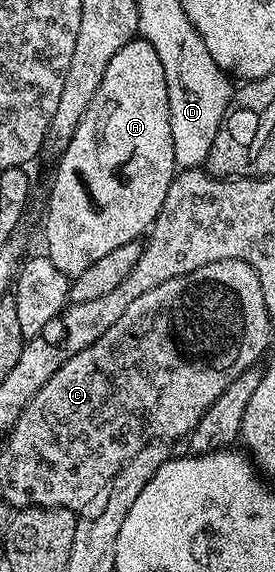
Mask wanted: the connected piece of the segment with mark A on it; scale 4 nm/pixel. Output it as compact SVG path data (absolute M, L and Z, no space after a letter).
M134 37L129 43L122 45L122 49L118 49L118 53L114 53L110 65L106 65L106 73L102 76L102 85L98 85L98 93L94 93L94 101L90 101L90 109L86 109L78 129L74 129L74 137L70 141L70 145L66 145L66 149L60 154L55 167L56 176L52 179L52 192L48 195L48 212L44 215L44 243L48 246L46 248L48 259L54 261L54 266L62 269L64 275L78 276L84 270L90 269L90 265L94 265L94 261L106 257L106 253L111 253L122 245L135 243L141 237L147 236L152 222L156 220L162 209L162 201L166 201L166 193L170 189L172 178L178 173L174 161L174 137L170 129L166 73L162 73L162 61L158 61L158 53L154 53L154 45L150 45L150 41Z

